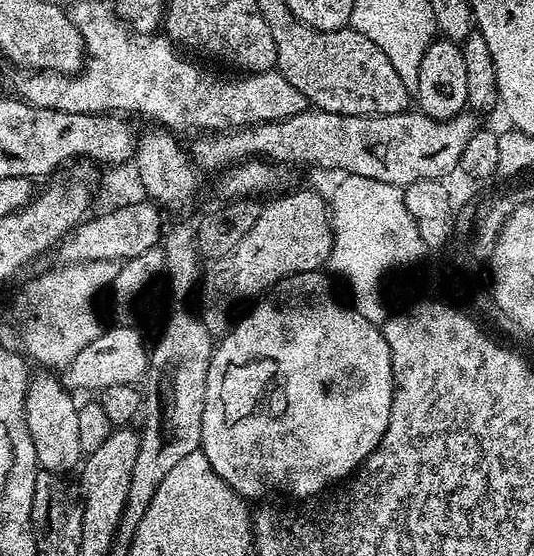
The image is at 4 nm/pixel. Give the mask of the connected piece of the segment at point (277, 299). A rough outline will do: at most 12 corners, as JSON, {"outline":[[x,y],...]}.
{"outline":[[321,271],[213,348],[199,450],[246,501],[387,433],[384,330]]}

